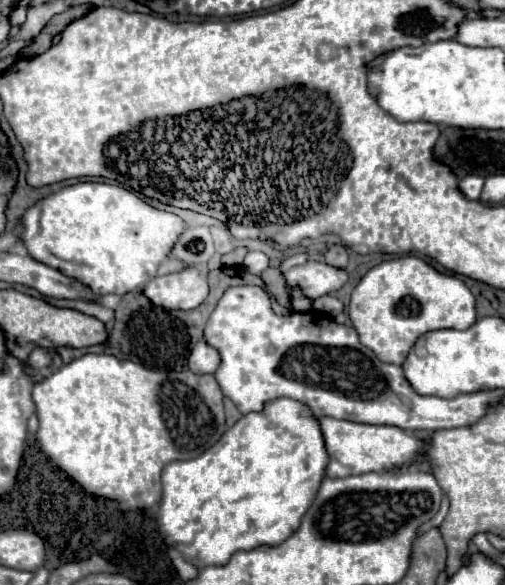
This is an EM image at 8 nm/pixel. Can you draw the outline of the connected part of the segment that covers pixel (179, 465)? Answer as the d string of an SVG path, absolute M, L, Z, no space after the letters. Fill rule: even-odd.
M278 399L278 401L266 403L266 409L262 409L262 413L244 415L234 427L230 427L220 437L220 441L214 447L210 447L202 455L198 455L190 461L172 461L162 469L162 499L160 499L160 507L158 507L158 529L164 537L164 543L168 547L178 549L178 553L198 569L206 567L206 565L226 565L228 559L236 551L250 551L260 545L270 545L270 547L280 545L286 537L290 537L290 533L294 533L294 529L298 529L302 513L306 513L306 509L310 507L310 501L314 501L314 493L318 491L318 485L324 477L326 461L328 461L328 453L326 453L326 447L322 445L322 433L318 429L318 419L310 413L310 409L306 409L306 405L300 405L298 401L290 401L290 399Z

